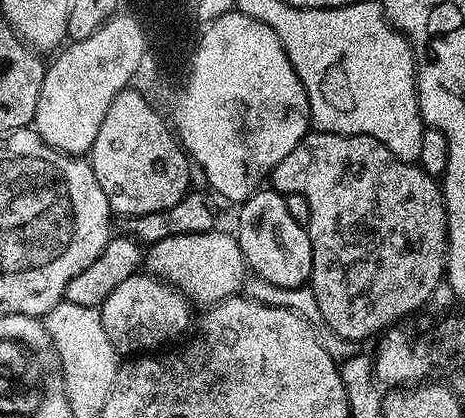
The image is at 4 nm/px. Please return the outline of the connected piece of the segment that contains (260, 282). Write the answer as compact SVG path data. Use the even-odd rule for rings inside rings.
M221 232L171 235L171 239L159 239L159 243L148 246L143 257L144 268L157 280L174 285L184 297L189 298L194 306L218 305L220 301L246 293L253 300L264 305L289 309L295 315L307 319L307 323L313 326L319 343L323 343L323 351L327 351L327 355L331 355L333 361L344 363L356 355L359 349L358 342L343 339L343 335L335 335L335 331L327 327L323 314L319 311L319 303L315 303L312 289L275 287L275 283L267 283L267 279L254 275L245 261L236 236L232 232Z

